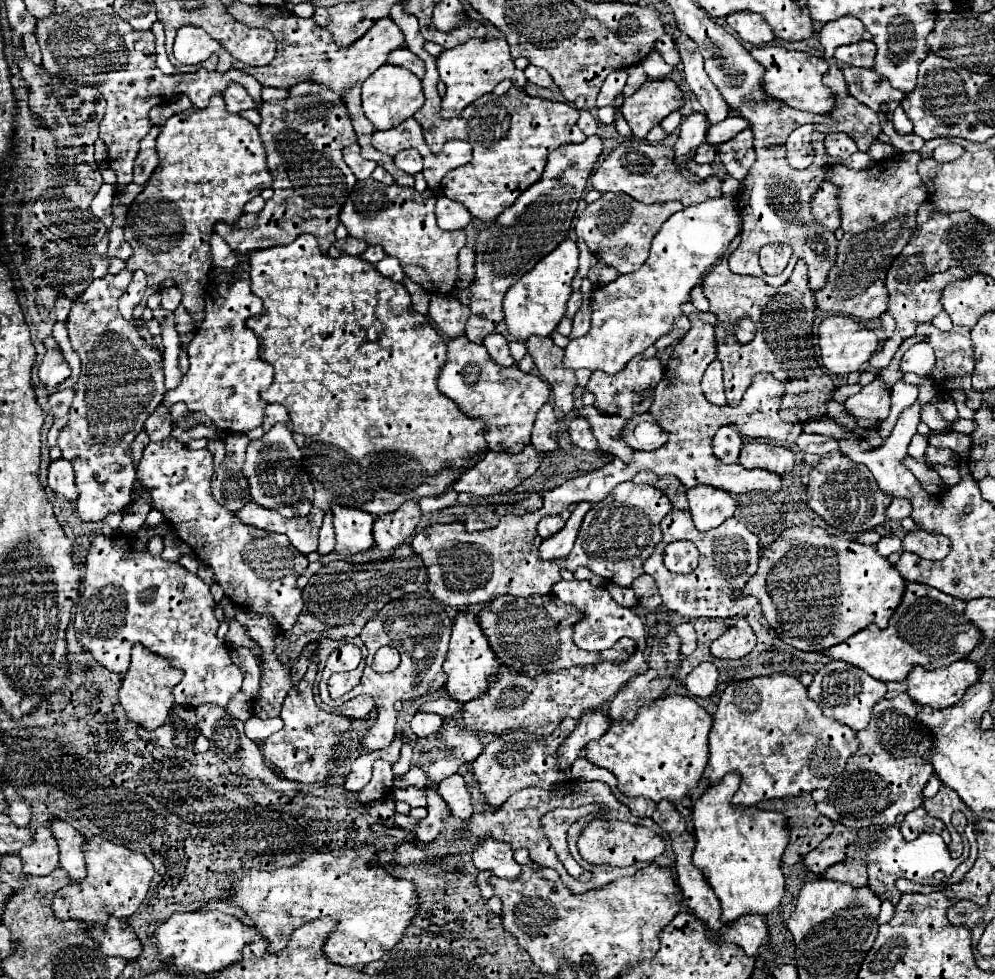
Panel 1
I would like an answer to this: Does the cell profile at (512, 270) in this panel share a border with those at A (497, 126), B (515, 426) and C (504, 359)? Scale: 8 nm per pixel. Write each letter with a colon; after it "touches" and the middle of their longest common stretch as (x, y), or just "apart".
A: touches (539, 177)
B: touches (472, 341)
C: touches (487, 336)

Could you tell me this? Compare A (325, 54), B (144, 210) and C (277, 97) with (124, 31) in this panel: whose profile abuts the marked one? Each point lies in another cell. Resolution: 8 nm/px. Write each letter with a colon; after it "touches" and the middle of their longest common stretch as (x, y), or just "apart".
A: touches (252, 77)
B: touches (210, 98)
C: touches (261, 94)

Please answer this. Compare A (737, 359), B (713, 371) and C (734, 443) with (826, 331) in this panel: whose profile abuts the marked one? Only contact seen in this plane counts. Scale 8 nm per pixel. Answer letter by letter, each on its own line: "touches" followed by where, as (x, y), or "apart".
A: touches (820, 361)
B: apart
C: apart

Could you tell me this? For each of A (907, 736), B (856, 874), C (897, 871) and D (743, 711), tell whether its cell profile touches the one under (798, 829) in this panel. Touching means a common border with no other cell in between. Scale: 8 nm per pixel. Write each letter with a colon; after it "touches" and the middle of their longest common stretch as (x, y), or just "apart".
A: touches (822, 814)
B: apart
C: touches (821, 841)
D: touches (782, 797)

